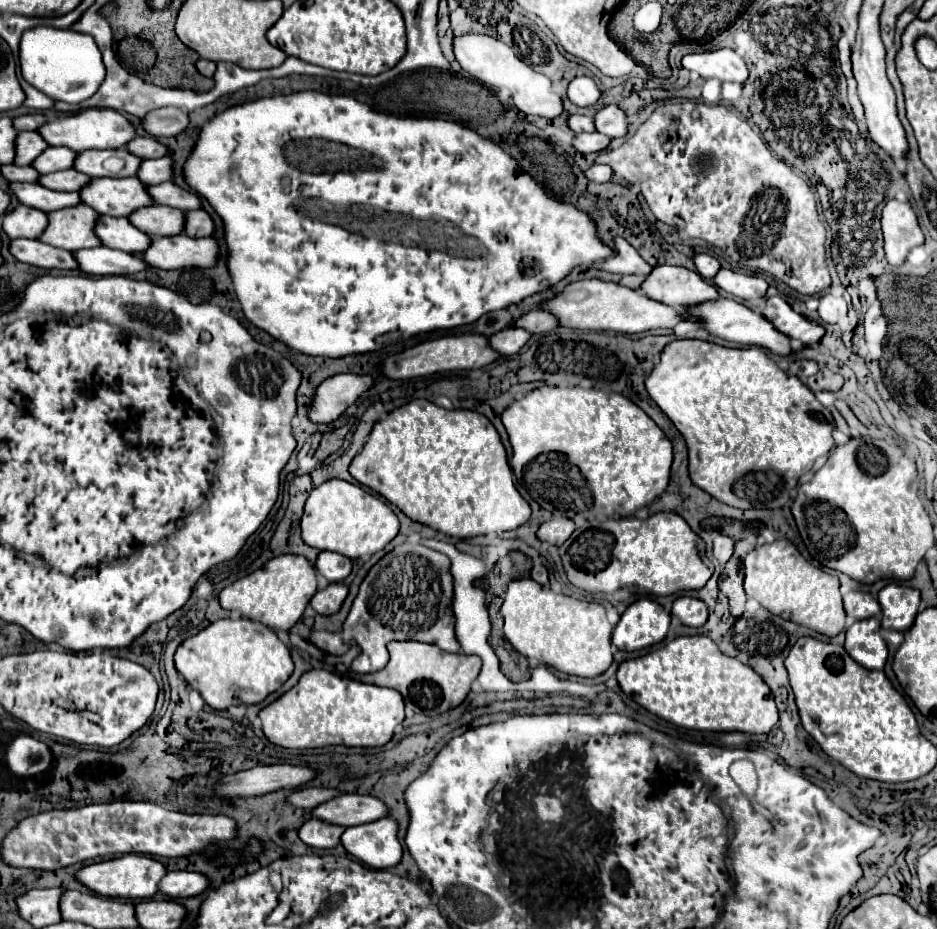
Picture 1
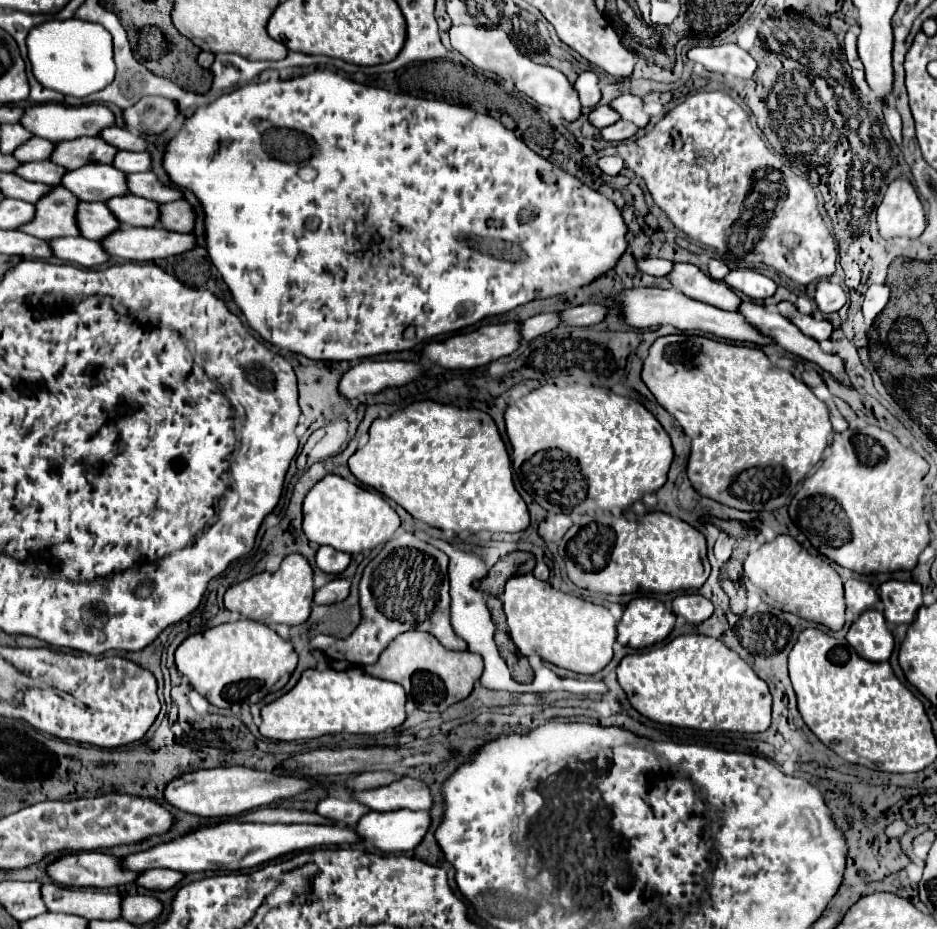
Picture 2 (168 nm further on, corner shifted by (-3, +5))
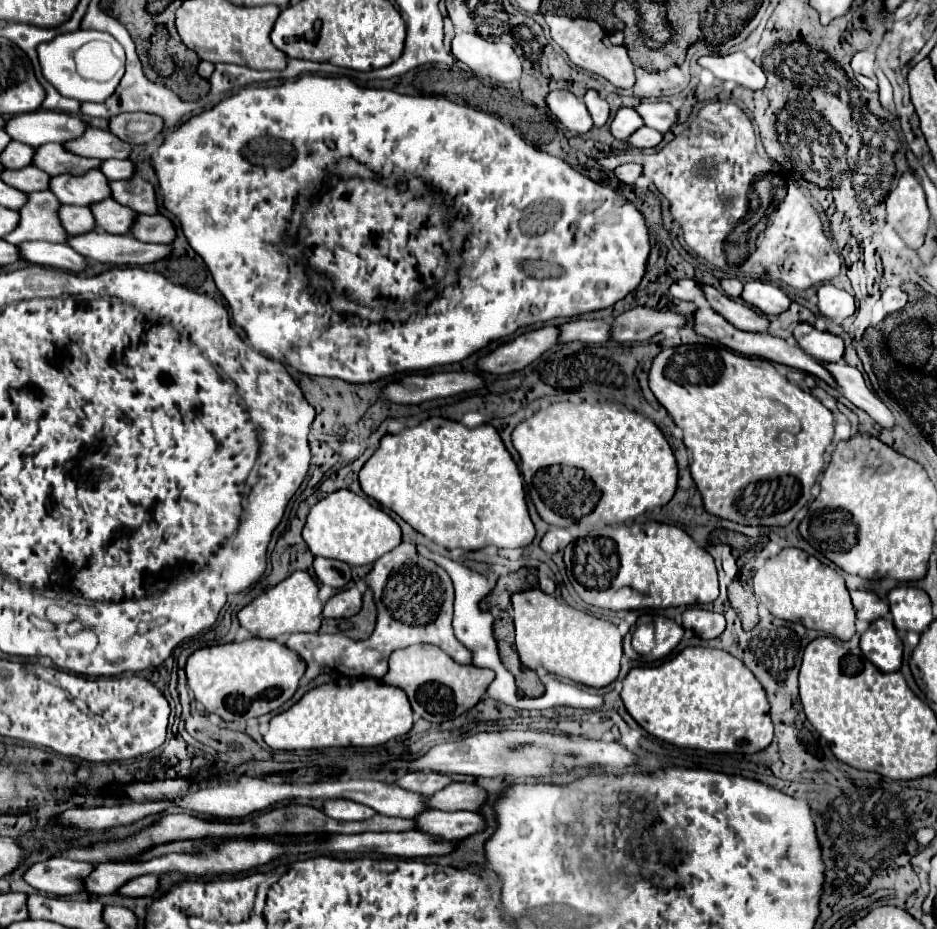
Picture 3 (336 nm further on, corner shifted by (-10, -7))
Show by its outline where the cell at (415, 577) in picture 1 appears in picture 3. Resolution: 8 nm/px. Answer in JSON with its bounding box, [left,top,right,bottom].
[286,542,472,680]

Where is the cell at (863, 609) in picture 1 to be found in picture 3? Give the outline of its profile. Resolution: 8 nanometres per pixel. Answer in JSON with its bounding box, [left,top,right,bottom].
[852,592,888,622]

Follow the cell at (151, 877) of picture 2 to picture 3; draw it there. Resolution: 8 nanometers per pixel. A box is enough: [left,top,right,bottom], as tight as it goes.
[118,876,160,896]

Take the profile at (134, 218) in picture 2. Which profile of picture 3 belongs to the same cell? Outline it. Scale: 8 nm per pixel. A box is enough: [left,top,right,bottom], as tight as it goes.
[90,198,138,234]

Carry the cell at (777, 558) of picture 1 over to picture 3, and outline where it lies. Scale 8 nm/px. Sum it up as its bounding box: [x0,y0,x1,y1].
[752,548,854,640]

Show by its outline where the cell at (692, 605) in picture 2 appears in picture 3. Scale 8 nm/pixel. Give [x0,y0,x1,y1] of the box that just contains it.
[682,608,726,640]

